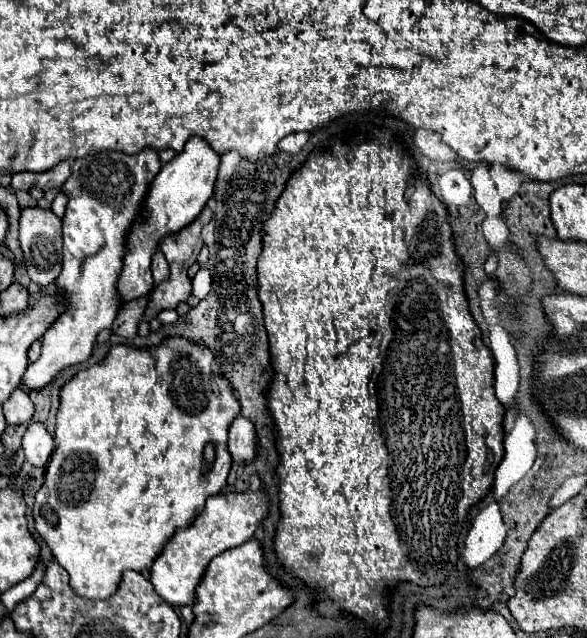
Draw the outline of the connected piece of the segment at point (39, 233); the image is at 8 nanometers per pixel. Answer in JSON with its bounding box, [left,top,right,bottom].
[20,206,62,286]

